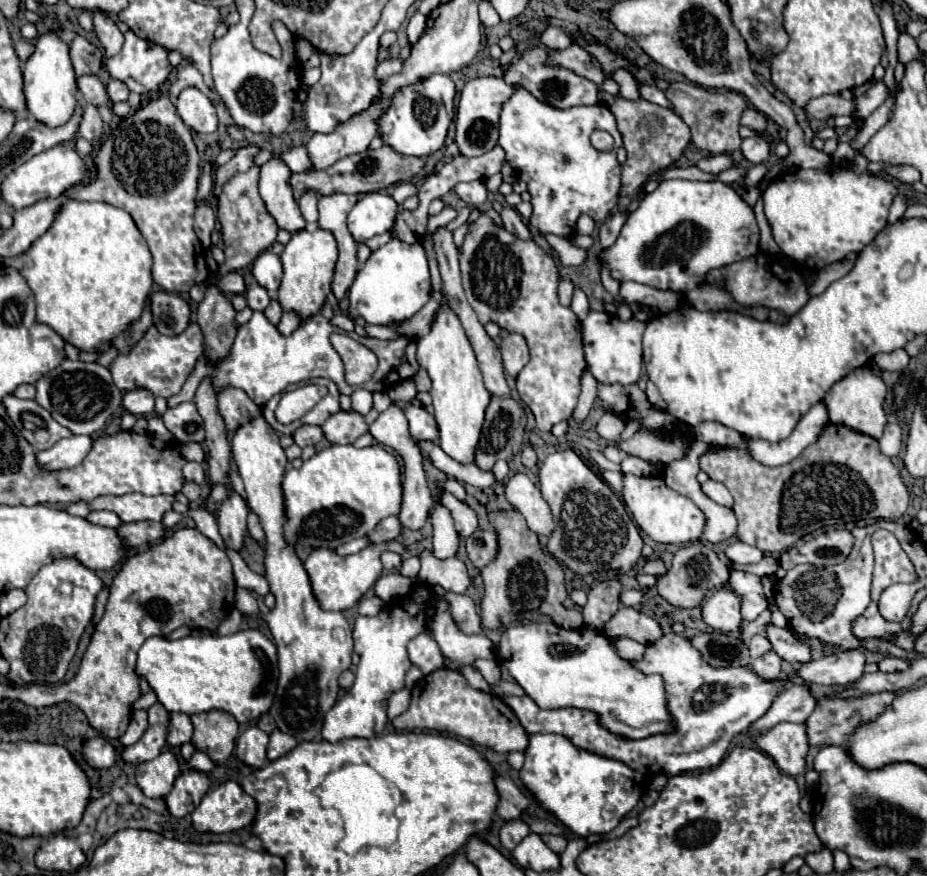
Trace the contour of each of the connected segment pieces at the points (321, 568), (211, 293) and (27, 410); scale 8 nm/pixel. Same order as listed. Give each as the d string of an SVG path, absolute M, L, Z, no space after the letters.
M388 541L382 545L370 545L366 549L362 549L356 555L348 555L348 557L338 557L334 551L330 549L314 549L308 559L304 561L304 567L310 575L310 583L312 583L312 591L314 597L318 599L320 607L324 611L346 611L350 607L354 607L360 597L378 581L378 577L382 575L382 563L380 563L380 553L384 549L396 551L396 553L404 553L406 549L402 545L398 545L396 541Z
M206 285L206 295L198 305L198 325L206 339L206 355L210 363L228 355L230 345L238 333L234 325L234 307L226 293L216 285Z
M8 395L2 399L2 403L12 423L16 425L16 429L36 451L50 449L60 439L72 437L72 433L60 423L56 423L52 415L44 407L40 407L36 401L26 401L26 399Z

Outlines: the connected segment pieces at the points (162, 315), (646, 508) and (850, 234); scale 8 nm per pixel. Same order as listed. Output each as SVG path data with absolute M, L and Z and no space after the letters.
M166 291L152 293L150 309L154 317L154 327L162 335L178 335L190 323L190 307L176 293L166 293Z
M624 475L624 491L622 498L632 519L638 523L642 531L646 531L654 541L660 543L696 543L704 533L704 513L692 505L692 501L674 489L668 489L660 483L660 477L636 477Z
M830 167L828 171L814 171L814 169L794 169L786 175L770 181L762 199L764 199L764 213L772 227L772 235L778 247L798 263L808 265L812 271L820 271L830 263L842 261L848 253L860 253L864 245L872 243L872 237L880 233L886 225L888 209L896 195L896 187L882 177L872 173L856 175L850 167Z

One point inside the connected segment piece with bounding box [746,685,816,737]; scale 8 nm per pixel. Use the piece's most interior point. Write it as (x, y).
(796, 704)

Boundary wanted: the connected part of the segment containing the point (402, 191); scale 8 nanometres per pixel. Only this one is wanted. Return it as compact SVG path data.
M400 183L400 185L396 185L396 189L394 189L394 193L392 193L392 197L394 197L394 201L396 201L398 205L402 205L404 199L410 197L410 195L416 195L416 187L414 187L412 183Z

